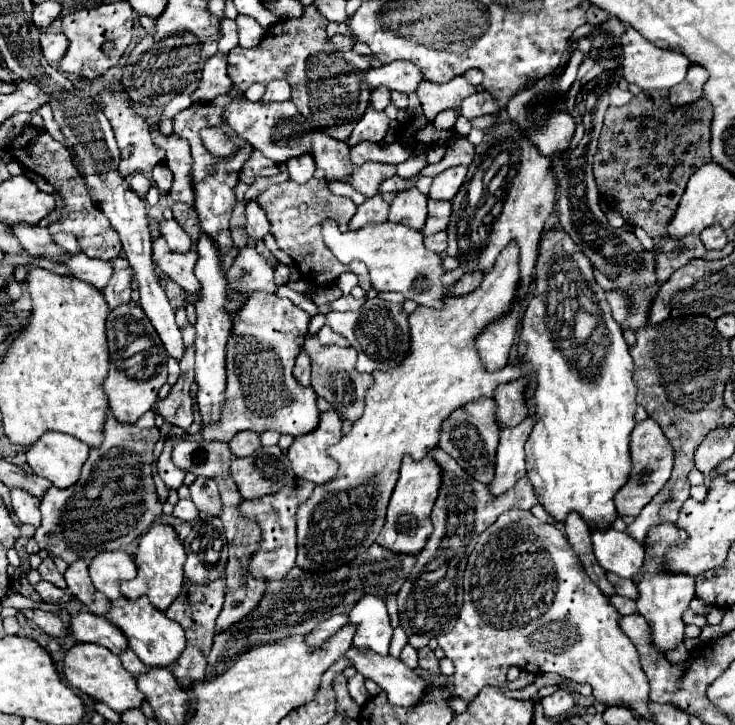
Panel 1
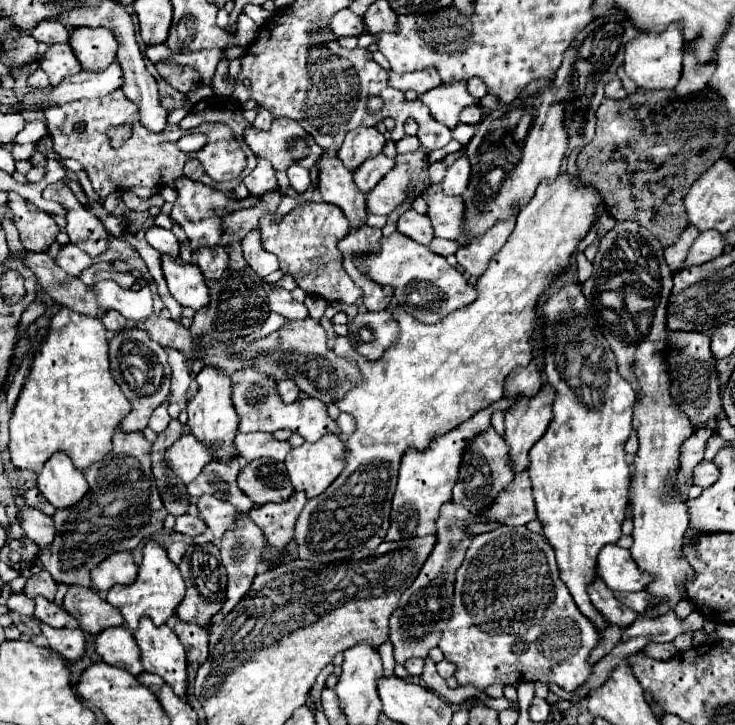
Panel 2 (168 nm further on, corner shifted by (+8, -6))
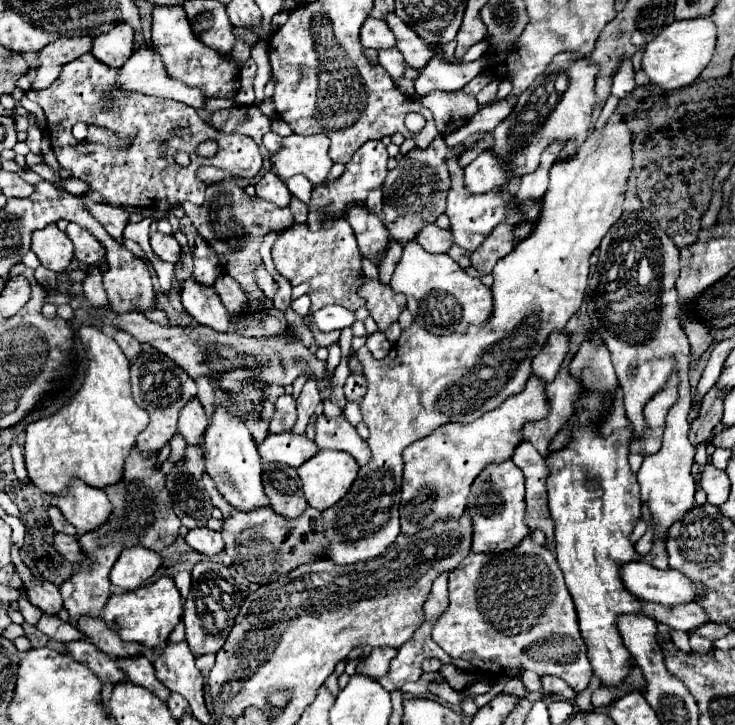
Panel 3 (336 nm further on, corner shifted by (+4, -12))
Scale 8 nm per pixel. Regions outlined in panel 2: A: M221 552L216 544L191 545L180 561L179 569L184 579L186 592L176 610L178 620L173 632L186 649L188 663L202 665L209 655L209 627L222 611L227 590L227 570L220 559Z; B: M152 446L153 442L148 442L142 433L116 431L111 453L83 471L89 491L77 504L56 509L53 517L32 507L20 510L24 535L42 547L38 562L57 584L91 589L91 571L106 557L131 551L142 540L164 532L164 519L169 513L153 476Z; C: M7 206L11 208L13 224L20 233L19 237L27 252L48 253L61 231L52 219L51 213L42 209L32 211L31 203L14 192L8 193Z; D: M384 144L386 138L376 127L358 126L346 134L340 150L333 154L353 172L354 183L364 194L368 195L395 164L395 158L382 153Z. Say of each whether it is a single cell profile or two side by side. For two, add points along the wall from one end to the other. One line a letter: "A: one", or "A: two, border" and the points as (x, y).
A: two, border (178, 619), (197, 623), (208, 629)
B: two, border (53, 517), (55, 535), (42, 548)
C: one
D: two, border (381, 153), (366, 159), (353, 173)

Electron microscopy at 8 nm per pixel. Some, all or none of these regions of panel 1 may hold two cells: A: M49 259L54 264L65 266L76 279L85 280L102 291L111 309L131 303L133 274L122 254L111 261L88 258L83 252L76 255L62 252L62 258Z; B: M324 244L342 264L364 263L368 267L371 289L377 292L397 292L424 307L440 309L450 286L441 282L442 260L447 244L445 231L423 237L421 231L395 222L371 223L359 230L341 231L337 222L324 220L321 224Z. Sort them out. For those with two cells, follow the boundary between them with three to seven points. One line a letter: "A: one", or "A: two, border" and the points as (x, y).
A: two, border (109, 261), (112, 272), (102, 290)
B: two, border (423, 237), (423, 245), (427, 249), (436, 251), (441, 255)

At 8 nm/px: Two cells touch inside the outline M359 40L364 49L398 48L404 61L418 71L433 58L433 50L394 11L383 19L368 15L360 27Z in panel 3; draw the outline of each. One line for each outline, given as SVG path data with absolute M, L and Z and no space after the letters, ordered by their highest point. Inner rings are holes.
M394 11L383 18L396 38L396 48L402 53L404 61L420 71L433 58L433 50L408 24L396 16Z
M368 15L359 30L359 40L366 48L383 49L396 47L396 38L386 25L384 19Z

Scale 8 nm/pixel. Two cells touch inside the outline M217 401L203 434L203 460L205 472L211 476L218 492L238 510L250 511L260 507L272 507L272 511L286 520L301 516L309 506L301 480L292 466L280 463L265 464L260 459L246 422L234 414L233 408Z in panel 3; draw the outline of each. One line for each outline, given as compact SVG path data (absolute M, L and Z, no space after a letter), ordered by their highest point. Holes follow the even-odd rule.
M217 401L210 416L208 427L203 434L203 460L205 472L211 476L218 492L238 510L250 511L255 508L269 507L268 497L262 485L262 472L265 464L260 459L246 422L234 414L233 408Z
M266 464L262 472L262 485L269 507L286 520L301 516L309 506L303 494L301 480L292 466Z

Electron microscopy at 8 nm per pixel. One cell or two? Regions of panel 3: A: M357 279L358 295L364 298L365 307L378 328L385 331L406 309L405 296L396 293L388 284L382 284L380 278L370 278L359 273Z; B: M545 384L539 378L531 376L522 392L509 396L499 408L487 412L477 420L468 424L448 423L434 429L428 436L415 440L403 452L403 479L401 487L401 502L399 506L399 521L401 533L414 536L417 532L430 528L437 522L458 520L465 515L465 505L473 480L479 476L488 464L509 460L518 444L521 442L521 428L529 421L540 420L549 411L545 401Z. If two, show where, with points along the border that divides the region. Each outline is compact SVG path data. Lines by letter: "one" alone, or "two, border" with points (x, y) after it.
A: one
B: one

